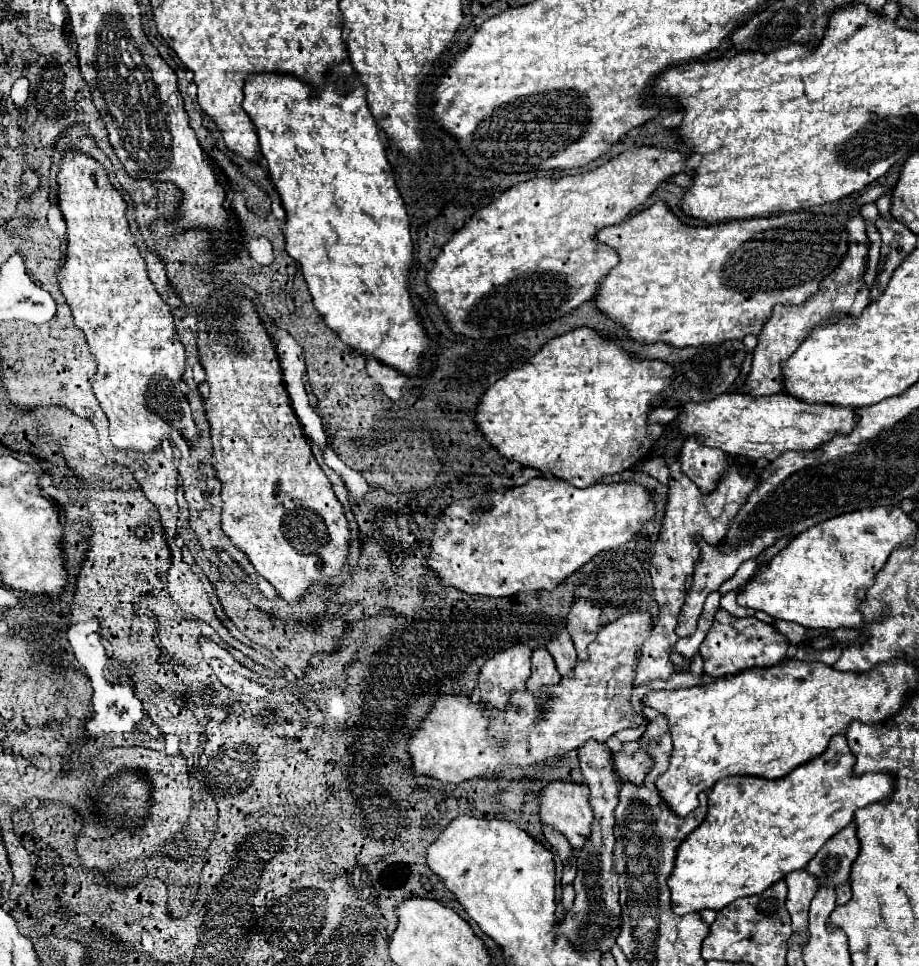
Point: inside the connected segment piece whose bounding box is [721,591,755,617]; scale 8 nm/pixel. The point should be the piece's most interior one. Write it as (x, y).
(729, 601)

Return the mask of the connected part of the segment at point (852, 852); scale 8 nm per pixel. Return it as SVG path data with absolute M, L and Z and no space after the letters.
M855 823L839 831L829 843L811 859L811 863L805 867L811 875L815 875L819 885L825 887L837 887L843 883L849 883L851 877L851 865L859 855L859 839L855 835Z

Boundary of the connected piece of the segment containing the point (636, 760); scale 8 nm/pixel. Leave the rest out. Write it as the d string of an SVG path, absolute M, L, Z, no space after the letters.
M635 741L635 743L623 743L623 749L619 751L619 755L613 757L613 765L619 779L627 779L641 785L645 779L645 773L651 767L651 759L641 747L641 743Z

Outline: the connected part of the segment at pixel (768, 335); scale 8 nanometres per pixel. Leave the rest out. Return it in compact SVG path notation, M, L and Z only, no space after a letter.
M851 243L849 253L841 261L841 265L827 275L819 283L819 291L809 297L801 305L777 305L769 323L763 327L763 331L757 337L757 347L753 351L753 365L751 373L745 381L745 395L761 397L769 393L781 393L783 391L783 369L781 363L787 361L799 345L811 335L815 327L823 323L825 317L859 317L863 309L869 305L869 289L863 283L863 267L865 267L865 255L867 255L867 243Z

